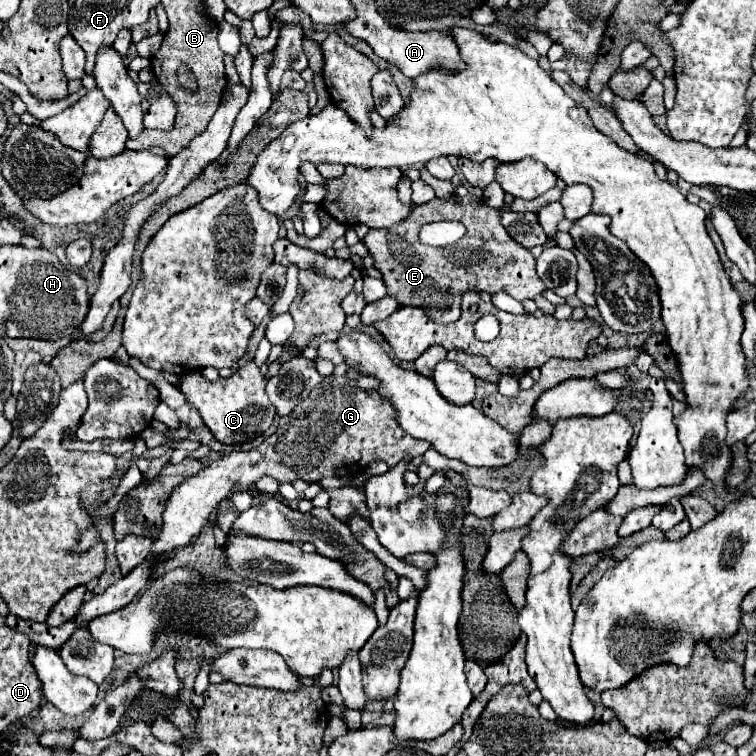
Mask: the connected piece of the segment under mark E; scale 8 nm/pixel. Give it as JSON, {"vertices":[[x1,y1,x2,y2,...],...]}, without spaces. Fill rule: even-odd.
{"vertices":[[473,194,449,198,435,198,423,206,413,208,413,216,397,228,373,228,363,238,369,254,375,260,375,268,381,270,387,294,395,296,403,306,419,306,437,324,449,324,461,314,461,294,467,290,477,292,507,292,515,300,535,298,543,292,545,284,535,272,533,254,515,242,501,226,499,208,491,208,483,198],[457,220,467,228,467,234,449,246,423,246,419,242,419,228,427,222]]}

